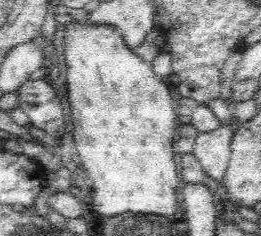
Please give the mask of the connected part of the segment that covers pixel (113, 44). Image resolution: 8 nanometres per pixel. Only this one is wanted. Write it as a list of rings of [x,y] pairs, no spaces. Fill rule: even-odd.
[[[66,18],[62,19],[61,29],[64,31],[64,45],[66,56],[66,82],[68,86],[68,102],[72,109],[72,122],[74,124],[74,142],[81,158],[85,174],[88,176],[88,182],[91,184],[91,206],[96,210],[96,214],[100,214],[102,218],[114,218],[114,216],[122,216],[122,214],[153,214],[166,220],[172,220],[178,212],[178,164],[174,157],[177,155],[174,152],[174,134],[176,134],[176,120],[179,116],[176,115],[174,109],[174,100],[170,97],[170,84],[166,80],[157,77],[149,64],[146,64],[135,52],[128,50],[127,45],[121,37],[120,31],[117,28],[112,28],[106,24],[96,26],[89,22],[85,25],[77,24]]]

